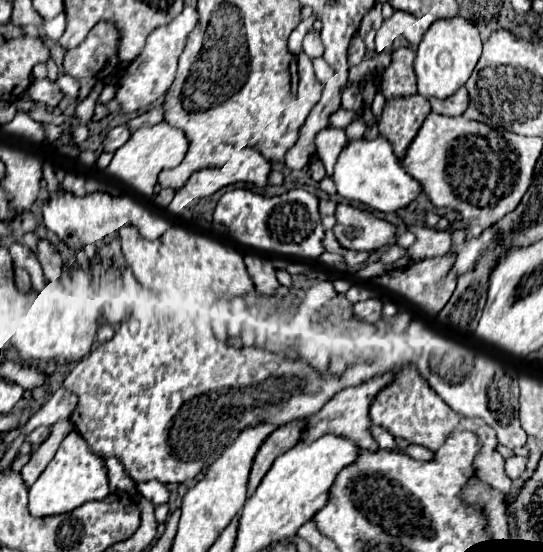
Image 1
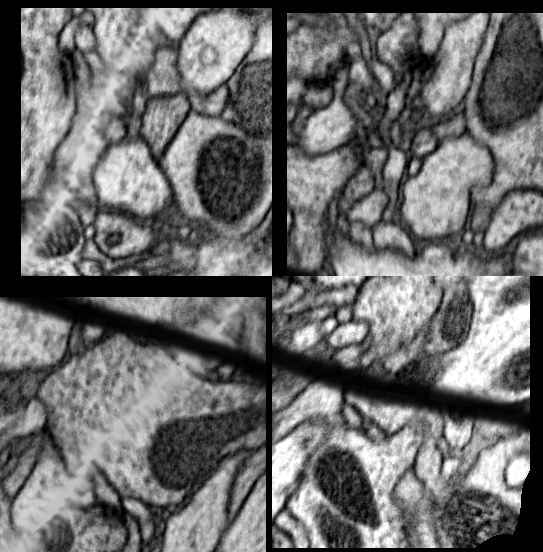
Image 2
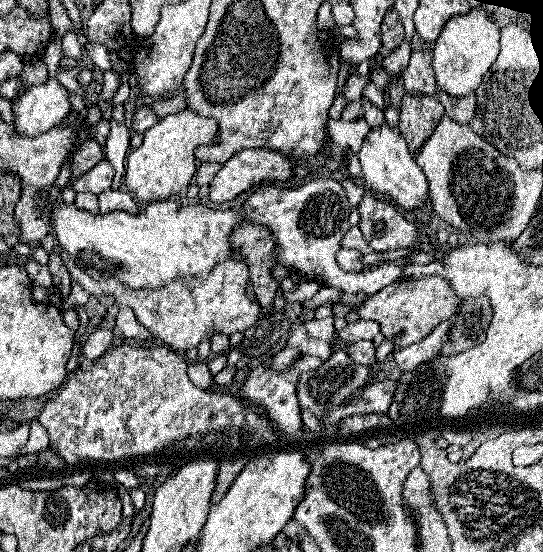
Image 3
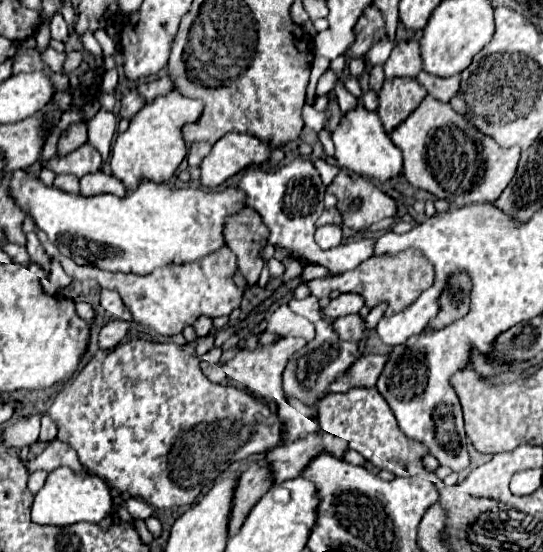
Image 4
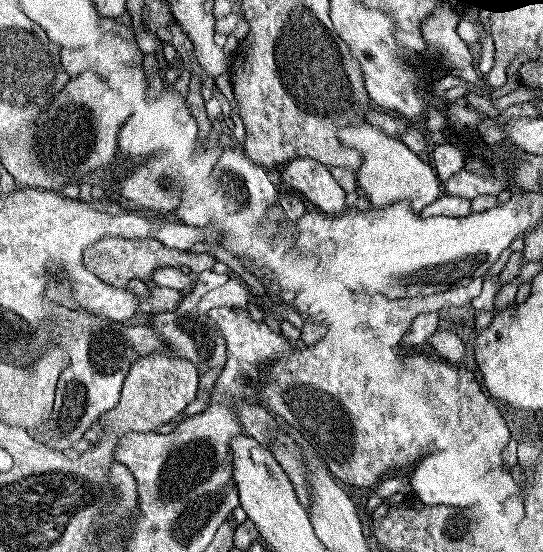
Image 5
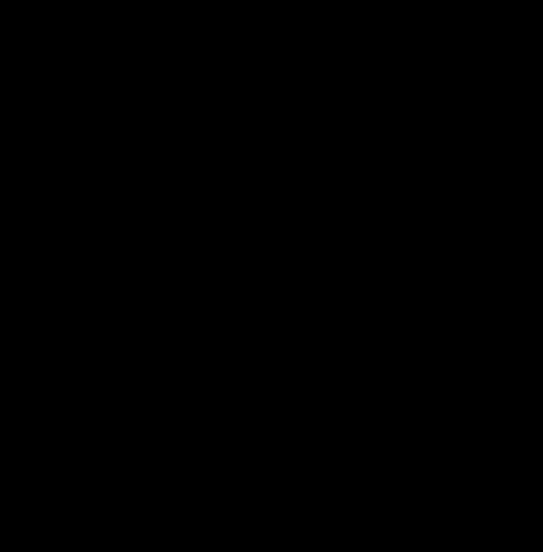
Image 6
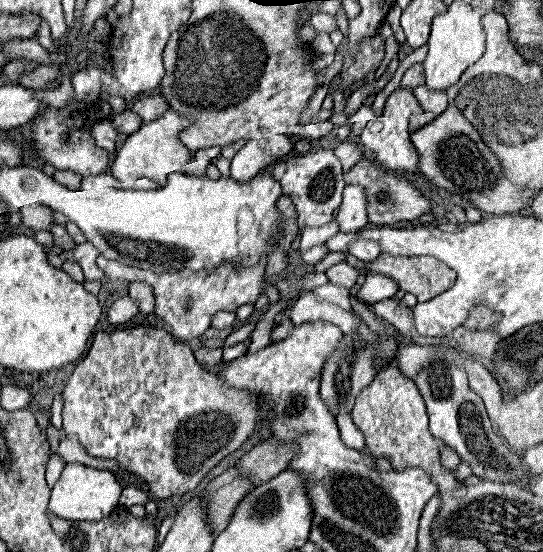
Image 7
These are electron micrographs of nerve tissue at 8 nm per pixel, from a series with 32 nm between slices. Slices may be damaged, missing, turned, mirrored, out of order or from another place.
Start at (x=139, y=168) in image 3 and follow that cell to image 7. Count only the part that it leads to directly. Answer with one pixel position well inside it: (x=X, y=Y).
(x=157, y=154)

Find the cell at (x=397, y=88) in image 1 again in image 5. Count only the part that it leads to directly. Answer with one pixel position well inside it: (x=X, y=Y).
(x=119, y=52)

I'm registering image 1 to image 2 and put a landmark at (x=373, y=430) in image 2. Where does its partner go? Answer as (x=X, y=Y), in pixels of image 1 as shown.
(x=410, y=447)

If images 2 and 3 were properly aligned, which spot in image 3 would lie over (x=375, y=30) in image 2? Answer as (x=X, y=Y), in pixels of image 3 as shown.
(x=87, y=9)

